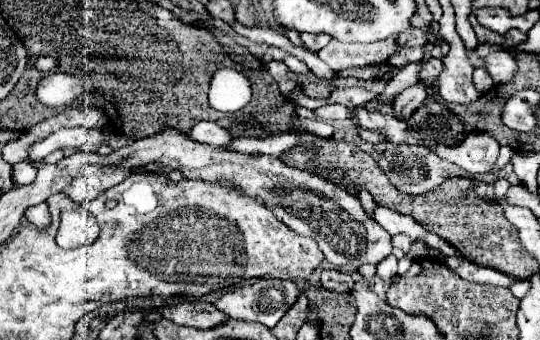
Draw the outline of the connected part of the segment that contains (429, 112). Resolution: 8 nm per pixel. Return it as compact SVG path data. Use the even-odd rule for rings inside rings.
M431 95L427 97L427 101L421 105L419 111L415 111L407 121L399 121L387 115L381 115L377 111L357 111L359 117L359 125L367 131L377 131L385 137L385 143L395 143L395 145L423 145L429 151L433 151L437 145L445 145L449 149L459 147L461 143L451 143L451 139L455 139L455 135L463 135L463 125L455 123L455 119L451 119L451 111L447 111L447 107L443 103L437 103ZM445 115L445 119L435 121L435 117Z

